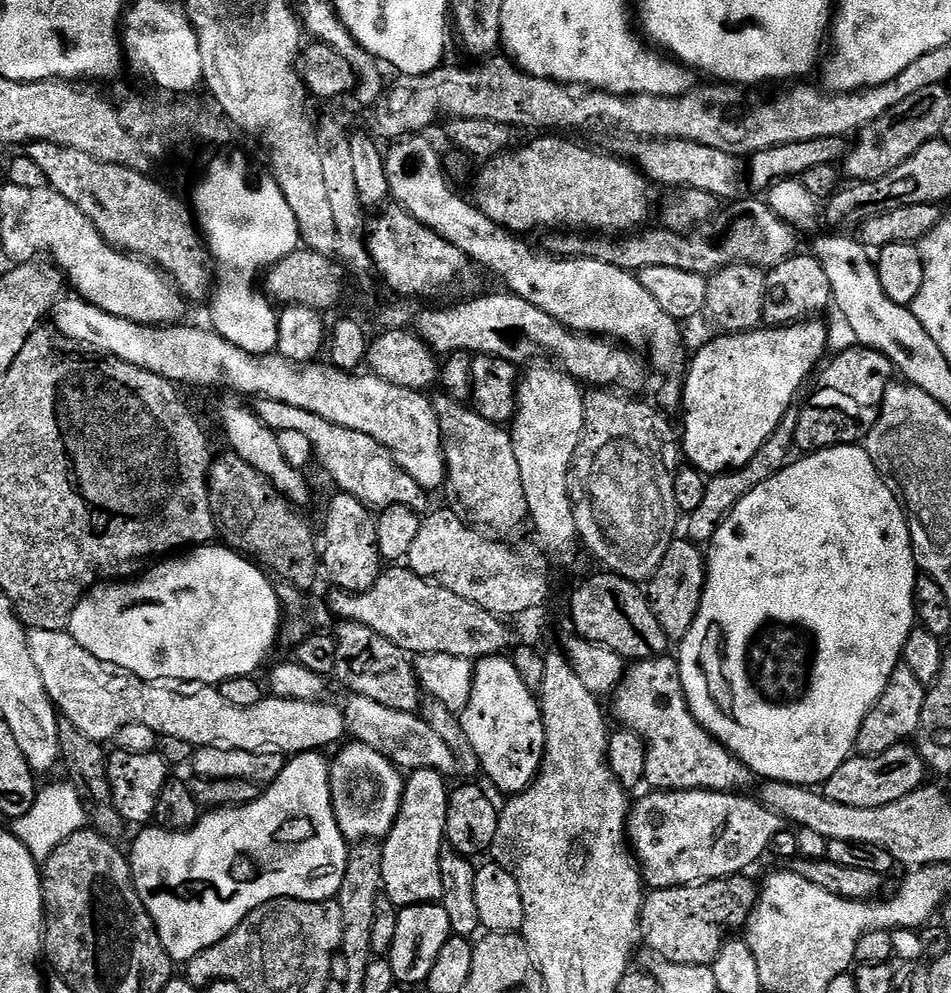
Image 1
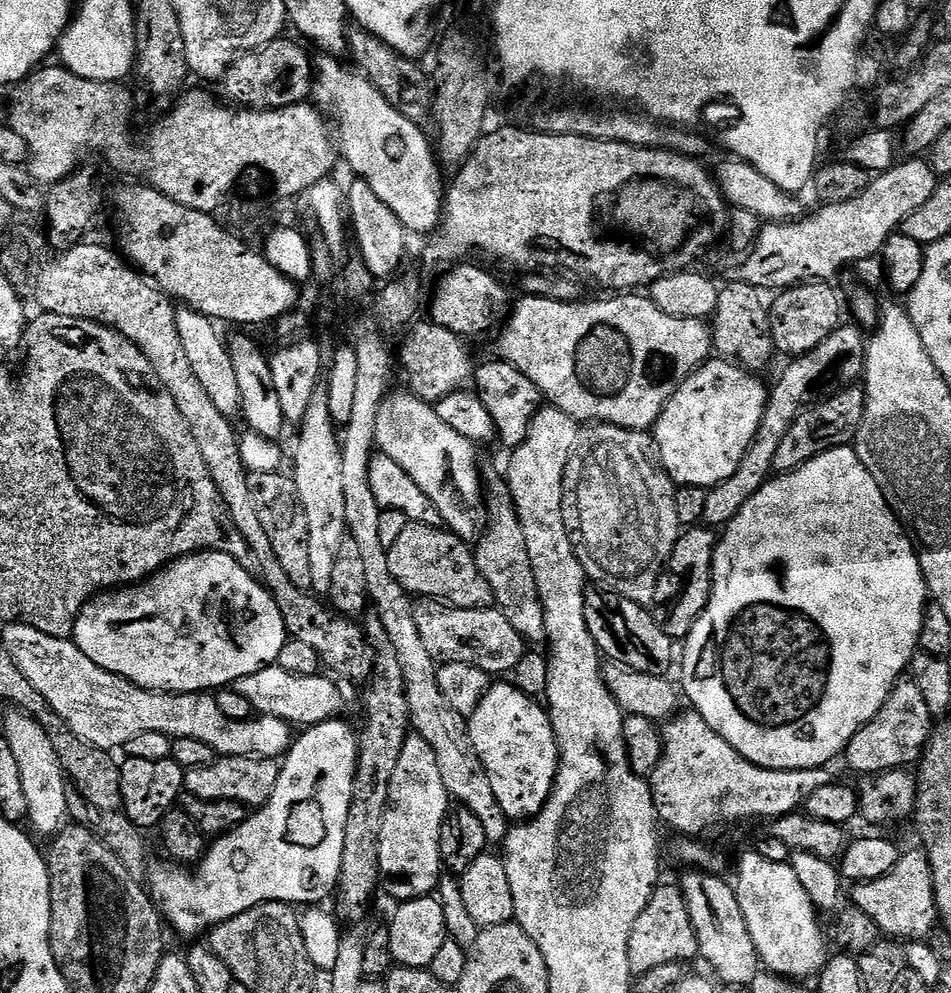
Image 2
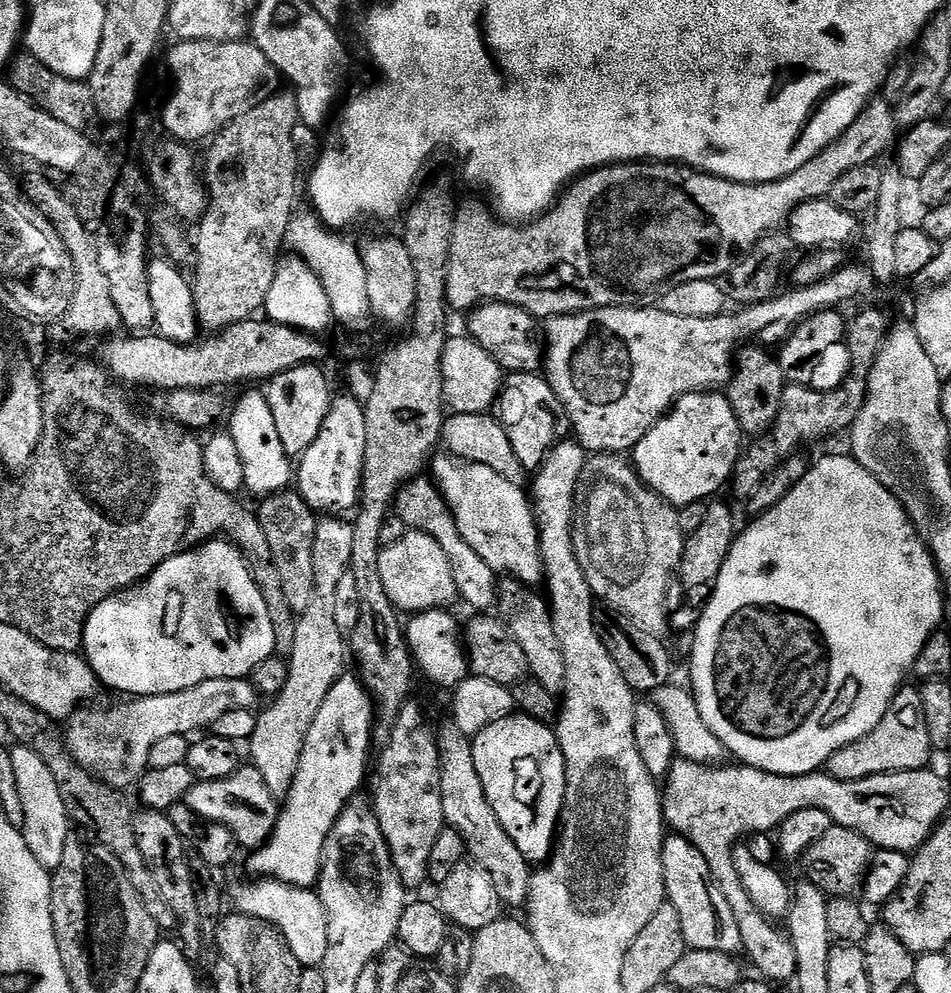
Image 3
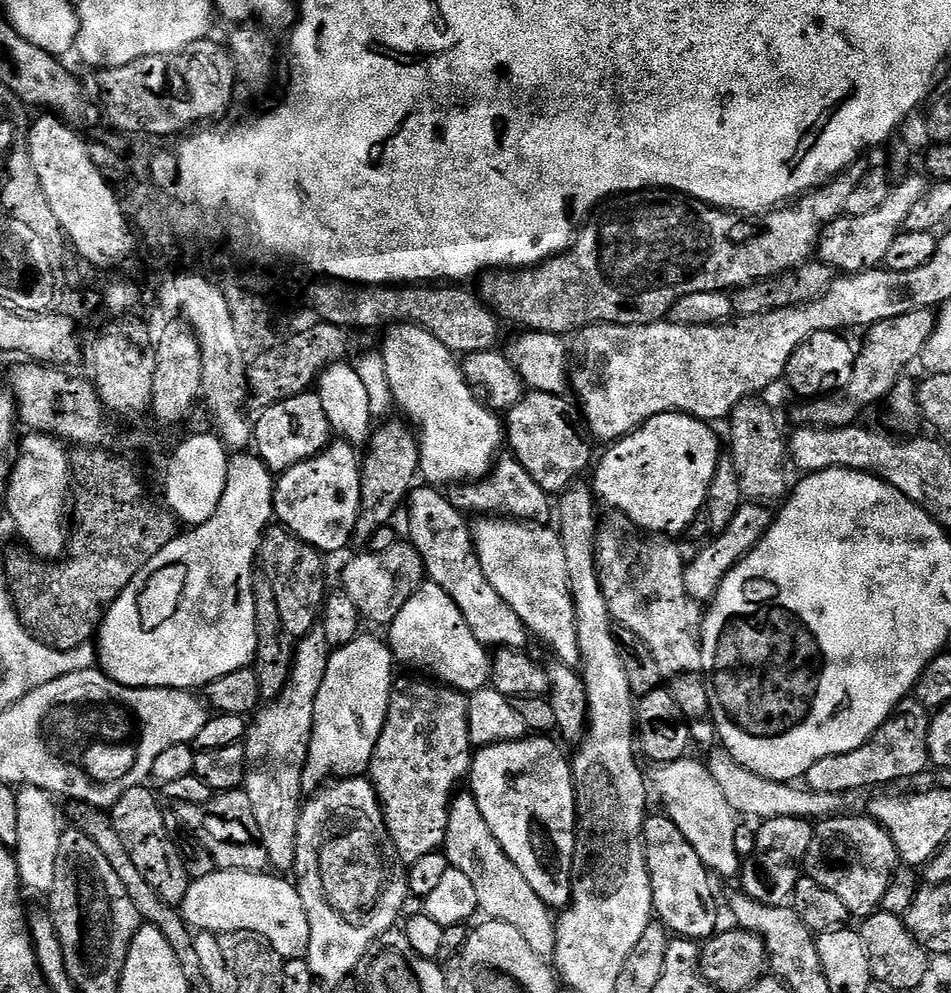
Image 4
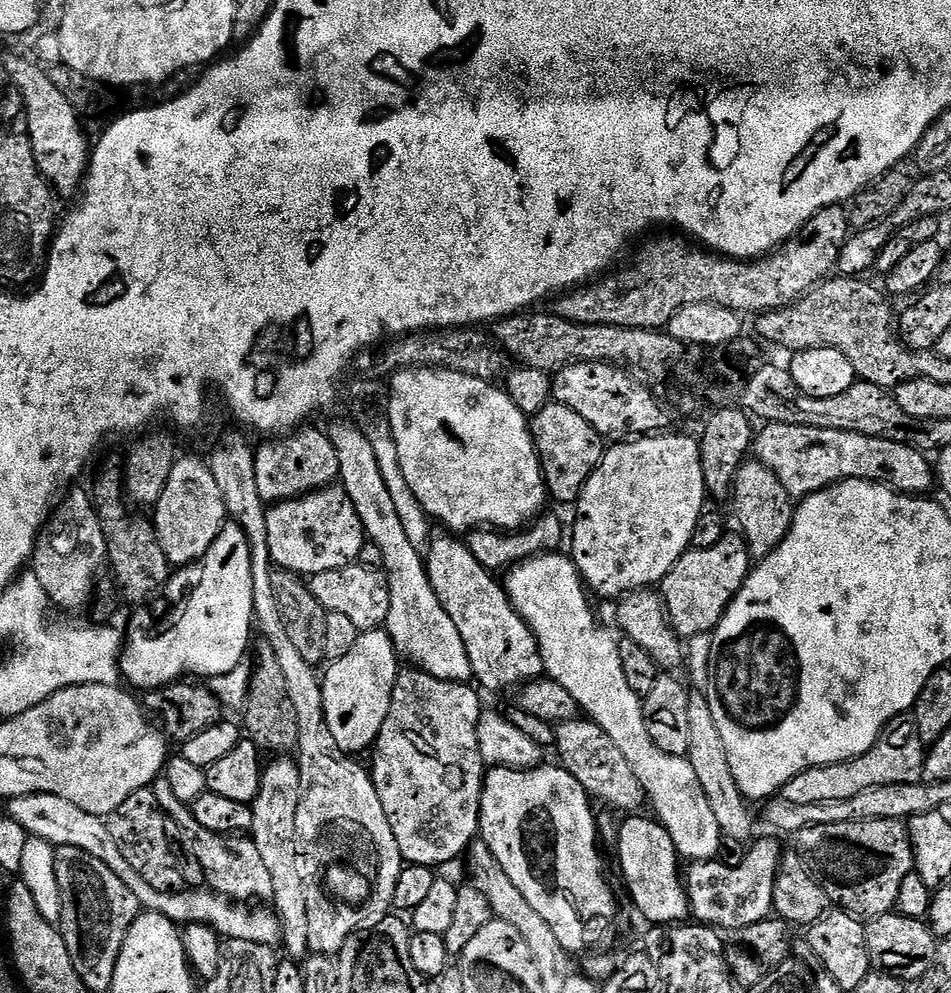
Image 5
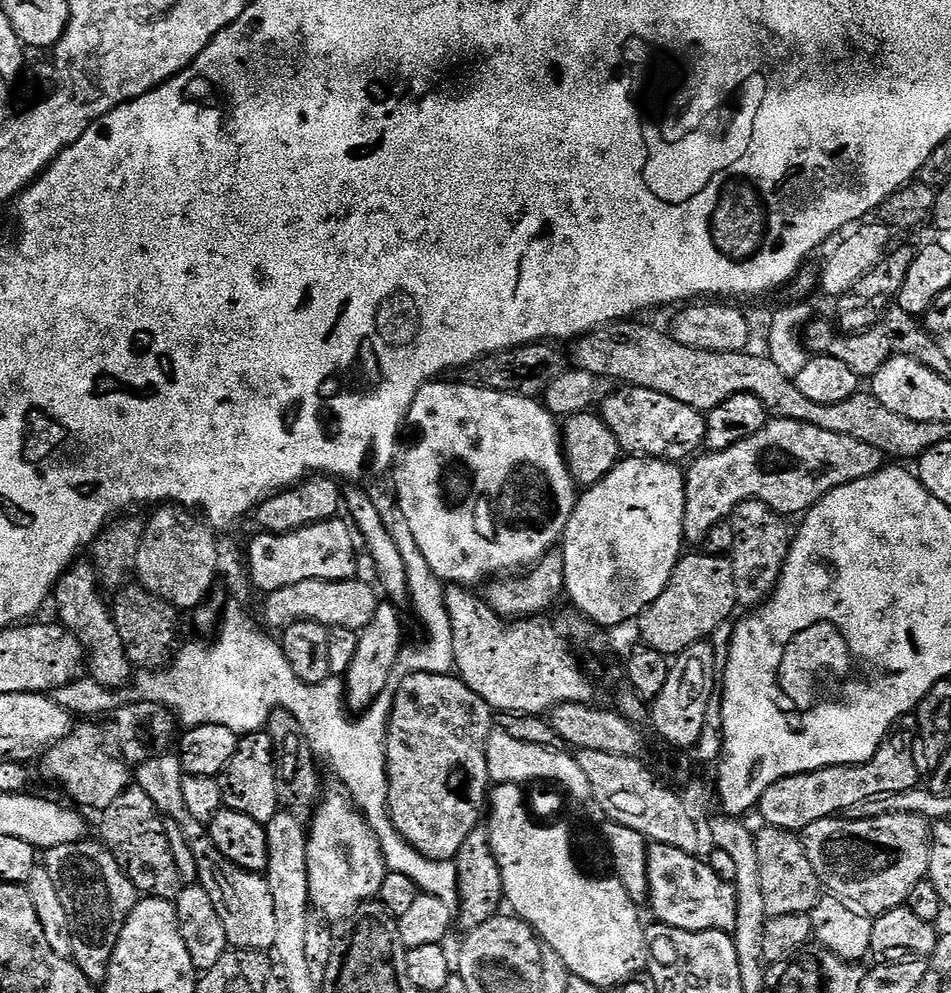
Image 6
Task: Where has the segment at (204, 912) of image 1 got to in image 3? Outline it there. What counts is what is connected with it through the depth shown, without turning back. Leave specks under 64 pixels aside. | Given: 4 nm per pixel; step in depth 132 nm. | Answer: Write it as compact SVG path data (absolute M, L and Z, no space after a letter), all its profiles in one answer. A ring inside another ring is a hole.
M345 674L341 676L340 681L332 687L330 694L326 694L326 702L322 702L322 706L318 710L318 718L314 718L314 726L310 726L310 734L306 734L306 742L302 750L302 758L298 762L298 774L294 774L294 782L288 790L288 795L283 797L282 807L279 809L276 825L272 830L272 836L269 837L267 844L262 848L255 849L251 853L252 856L248 860L248 864L257 873L260 878L271 878L279 880L282 883L290 884L298 888L311 889L313 885L320 879L320 863L322 862L322 854L324 853L324 843L330 834L330 830L334 826L334 822L340 817L345 806L357 795L356 792L360 788L360 783L364 780L364 767L368 764L368 751L374 748L374 705L371 696L364 689L363 683L355 675Z

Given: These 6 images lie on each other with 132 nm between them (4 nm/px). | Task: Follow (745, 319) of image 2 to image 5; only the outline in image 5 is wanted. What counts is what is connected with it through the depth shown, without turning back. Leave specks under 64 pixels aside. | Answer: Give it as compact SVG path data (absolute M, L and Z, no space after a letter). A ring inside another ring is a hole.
M749 458L741 464L736 481L732 487L730 505L736 511L736 520L740 523L739 531L748 544L748 552L754 558L770 555L786 538L792 525L794 498L778 482L778 474L761 464L755 458Z

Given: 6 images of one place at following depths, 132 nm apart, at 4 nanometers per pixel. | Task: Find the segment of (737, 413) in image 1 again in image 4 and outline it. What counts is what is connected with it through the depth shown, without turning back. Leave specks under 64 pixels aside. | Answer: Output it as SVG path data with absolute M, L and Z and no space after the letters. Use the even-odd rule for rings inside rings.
M663 412L650 418L641 428L635 428L628 436L615 441L612 448L595 465L594 495L601 505L617 508L619 515L629 524L648 534L663 534L676 538L687 533L690 522L705 511L710 482L722 459L720 440L711 423L689 416L686 412Z

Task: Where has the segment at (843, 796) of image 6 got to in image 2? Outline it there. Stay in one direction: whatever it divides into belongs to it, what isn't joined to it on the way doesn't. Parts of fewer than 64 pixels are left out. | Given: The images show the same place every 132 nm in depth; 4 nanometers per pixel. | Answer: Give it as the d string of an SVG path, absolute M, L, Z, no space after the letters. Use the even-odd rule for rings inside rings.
M901 678L892 687L892 693L888 695L878 714L874 714L874 718L866 722L866 726L862 726L858 734L854 734L854 738L850 738L842 753L842 760L848 763L850 771L861 772L861 777L864 778L875 778L882 772L894 772L919 765L933 727L934 718L926 707L918 686L911 678Z

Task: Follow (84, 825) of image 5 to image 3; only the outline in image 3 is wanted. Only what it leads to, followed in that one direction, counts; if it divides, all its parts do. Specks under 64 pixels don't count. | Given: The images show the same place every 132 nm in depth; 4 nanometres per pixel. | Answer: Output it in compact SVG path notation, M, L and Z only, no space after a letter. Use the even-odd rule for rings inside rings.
M260 878L252 884L242 884L232 892L233 908L239 915L256 917L274 925L283 934L283 938L291 953L298 958L301 967L321 967L324 963L326 950L329 949L329 926L326 922L325 908L321 904L319 893L313 889L298 888L271 878Z

